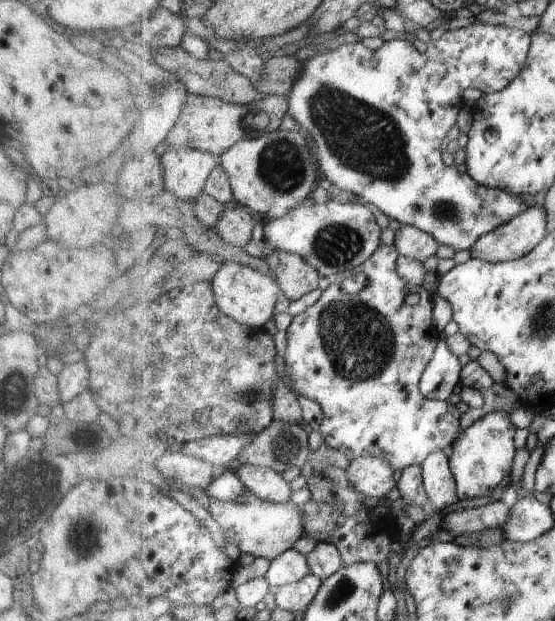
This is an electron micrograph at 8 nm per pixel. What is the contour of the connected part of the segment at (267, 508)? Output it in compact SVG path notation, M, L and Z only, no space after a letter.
M212 498L208 511L223 528L227 541L236 544L244 553L256 558L266 558L269 561L293 549L296 541L306 536L307 532L302 511L297 506L288 503L280 504L254 498L251 502L241 505Z

